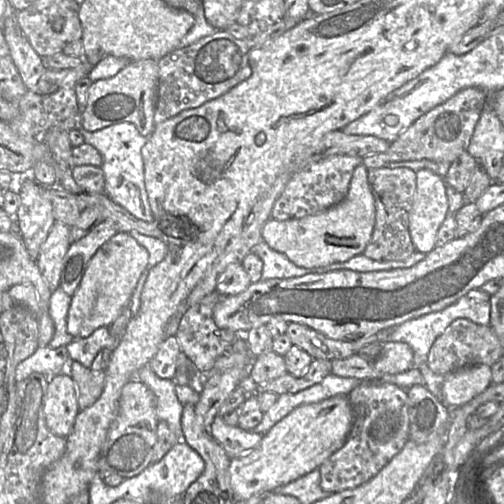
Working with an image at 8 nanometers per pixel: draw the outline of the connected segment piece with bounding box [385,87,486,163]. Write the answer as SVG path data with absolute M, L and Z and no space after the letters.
M475 87L460 90L444 103L419 117L406 131L390 144L388 162L431 160L452 163L468 150L474 129L486 105L486 93Z

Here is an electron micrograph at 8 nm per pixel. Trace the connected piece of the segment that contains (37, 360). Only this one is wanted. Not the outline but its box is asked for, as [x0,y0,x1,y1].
[15,346,70,382]

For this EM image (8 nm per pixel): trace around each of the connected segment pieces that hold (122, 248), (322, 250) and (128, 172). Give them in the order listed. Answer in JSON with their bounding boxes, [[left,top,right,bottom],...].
[[67,232,149,339],[262,164,376,268],[78,122,154,222]]

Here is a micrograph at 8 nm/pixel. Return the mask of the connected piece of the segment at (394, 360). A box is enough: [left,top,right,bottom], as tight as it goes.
[372,341,415,375]

